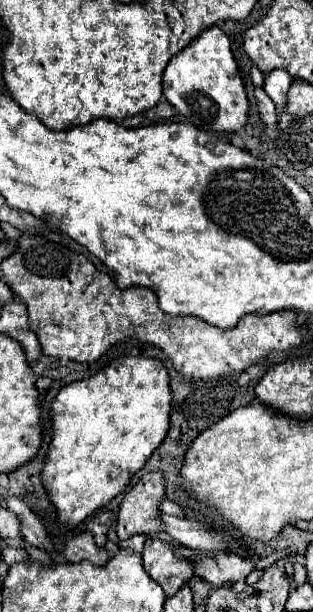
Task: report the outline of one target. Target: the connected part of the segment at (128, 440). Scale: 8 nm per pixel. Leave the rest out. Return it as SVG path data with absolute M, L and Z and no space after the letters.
M119 357L89 379L65 385L51 405L53 437L43 467L43 485L57 507L59 523L73 529L93 511L107 505L125 491L129 479L145 465L151 453L163 443L169 431L169 371L163 361L153 357Z

